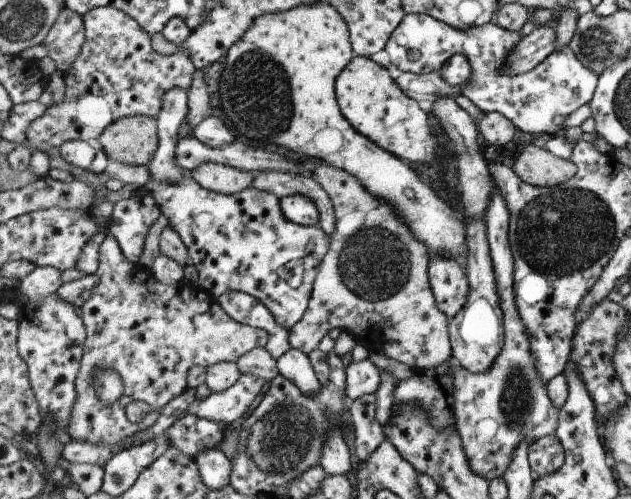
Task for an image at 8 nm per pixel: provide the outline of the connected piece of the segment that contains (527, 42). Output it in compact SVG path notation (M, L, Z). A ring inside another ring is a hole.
M549 27L535 28L525 35L507 57L506 72L511 75L528 73L537 68L549 55L556 50L557 33Z

